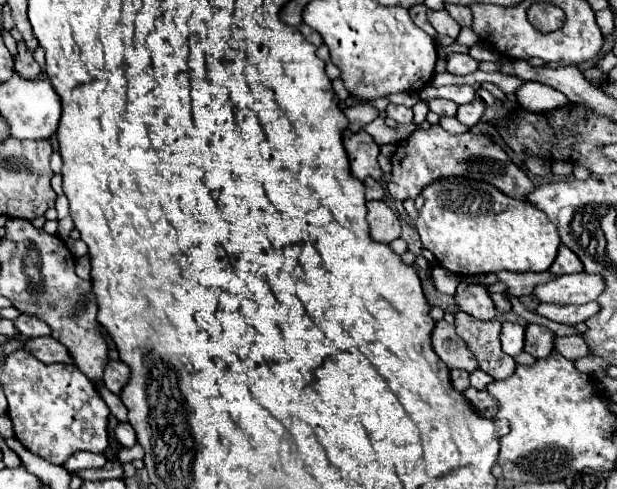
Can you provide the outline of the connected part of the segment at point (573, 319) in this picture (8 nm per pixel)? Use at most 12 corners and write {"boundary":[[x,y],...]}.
{"boundary":[[539,303],[541,317],[577,325],[599,311],[599,303]]}

